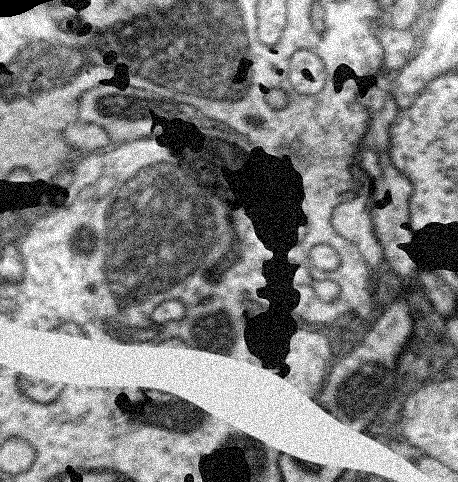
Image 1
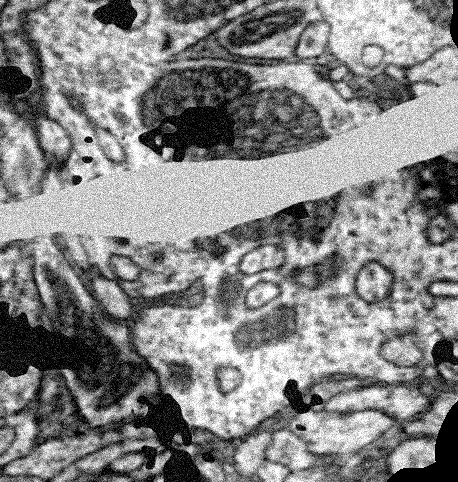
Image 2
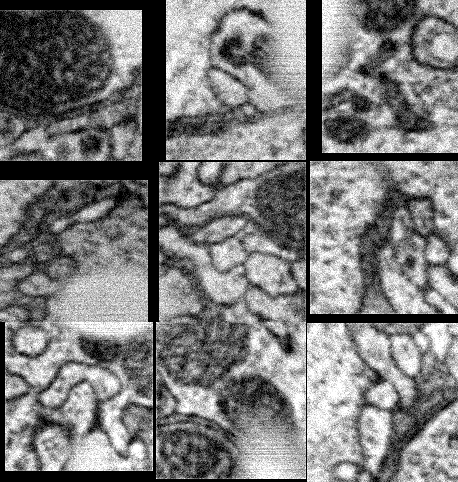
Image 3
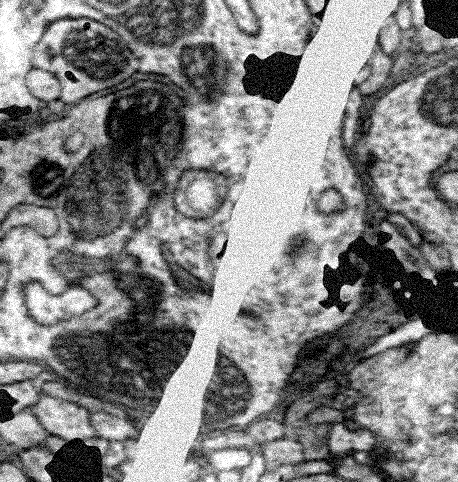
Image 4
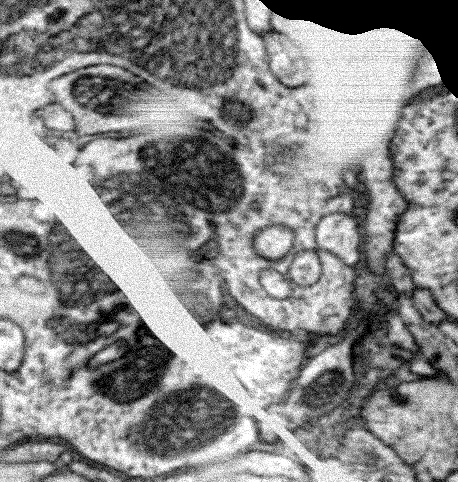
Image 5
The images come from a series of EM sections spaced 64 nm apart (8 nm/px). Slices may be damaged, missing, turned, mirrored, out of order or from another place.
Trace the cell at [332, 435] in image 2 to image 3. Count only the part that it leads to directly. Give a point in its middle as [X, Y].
[271, 274]

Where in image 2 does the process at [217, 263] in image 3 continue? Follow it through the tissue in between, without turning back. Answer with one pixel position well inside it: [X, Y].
[404, 402]

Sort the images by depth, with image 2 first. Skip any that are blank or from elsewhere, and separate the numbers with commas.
2, 1, 5, 4, 3

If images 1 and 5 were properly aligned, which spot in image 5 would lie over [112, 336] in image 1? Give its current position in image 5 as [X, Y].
[53, 340]

